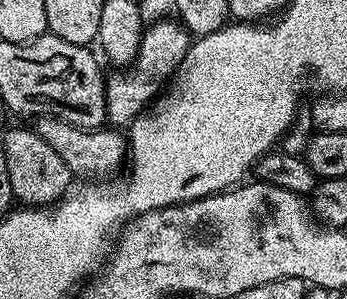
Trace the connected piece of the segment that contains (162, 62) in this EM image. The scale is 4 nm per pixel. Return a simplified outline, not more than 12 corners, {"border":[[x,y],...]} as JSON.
{"border":[[163,18],[133,64],[105,77],[107,121],[133,124],[184,62],[190,32]]}

